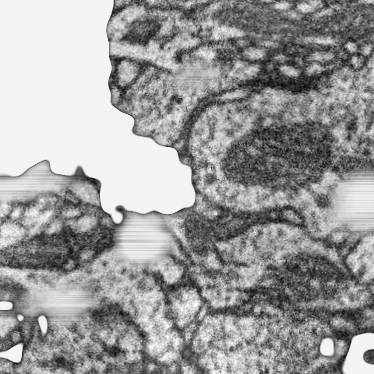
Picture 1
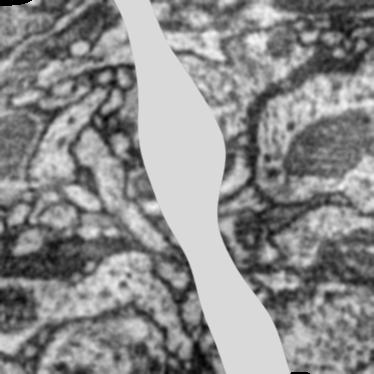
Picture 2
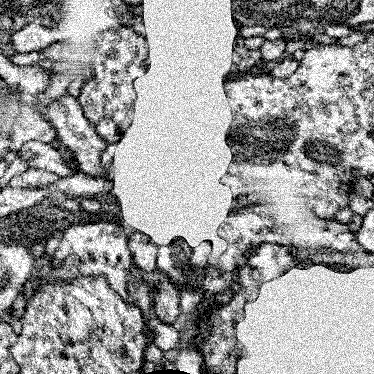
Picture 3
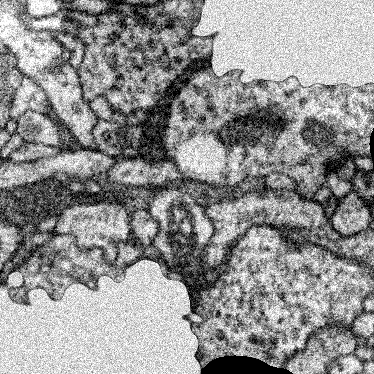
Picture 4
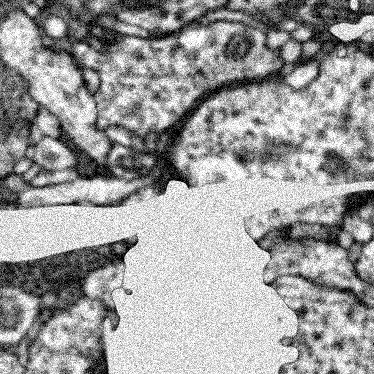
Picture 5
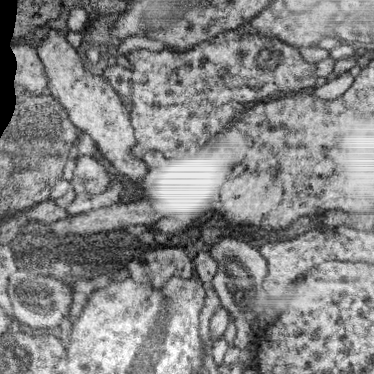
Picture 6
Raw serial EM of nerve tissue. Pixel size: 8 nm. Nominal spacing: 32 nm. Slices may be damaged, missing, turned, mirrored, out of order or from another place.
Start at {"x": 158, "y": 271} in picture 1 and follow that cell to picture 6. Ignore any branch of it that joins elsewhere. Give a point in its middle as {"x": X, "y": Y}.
{"x": 206, "y": 266}

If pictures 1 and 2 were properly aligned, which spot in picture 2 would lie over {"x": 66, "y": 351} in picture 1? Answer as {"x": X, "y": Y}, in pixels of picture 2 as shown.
{"x": 88, "y": 362}

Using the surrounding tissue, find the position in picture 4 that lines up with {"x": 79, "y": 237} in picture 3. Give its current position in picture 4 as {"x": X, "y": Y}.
{"x": 78, "y": 216}

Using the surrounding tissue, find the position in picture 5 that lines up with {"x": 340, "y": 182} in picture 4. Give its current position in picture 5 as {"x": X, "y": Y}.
{"x": 362, "y": 225}

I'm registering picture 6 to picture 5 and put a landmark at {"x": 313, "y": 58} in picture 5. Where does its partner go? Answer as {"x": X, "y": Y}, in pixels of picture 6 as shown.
{"x": 347, "y": 72}

